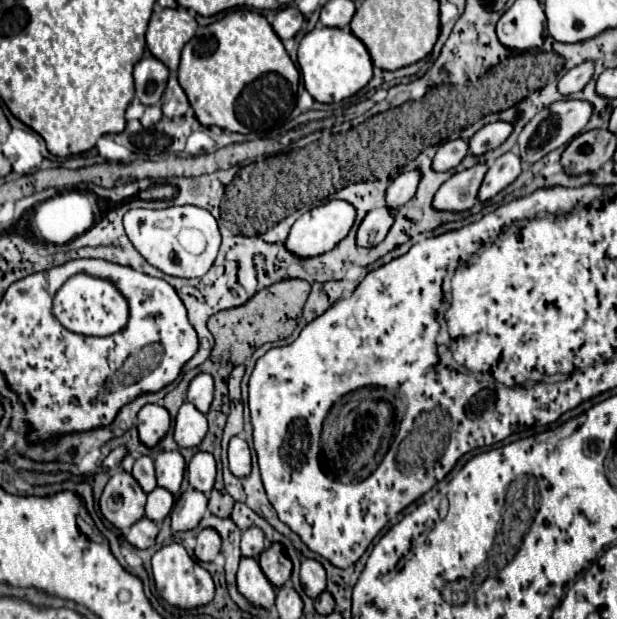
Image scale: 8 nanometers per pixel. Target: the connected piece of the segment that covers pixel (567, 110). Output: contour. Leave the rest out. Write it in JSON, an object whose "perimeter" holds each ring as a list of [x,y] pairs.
{"perimeter":[[[560,100],[538,112],[518,136],[518,156],[522,164],[534,164],[540,158],[544,158],[548,152],[556,150],[558,146],[568,144],[574,136],[578,136],[584,130],[590,116],[592,116],[592,106],[582,100]]]}

